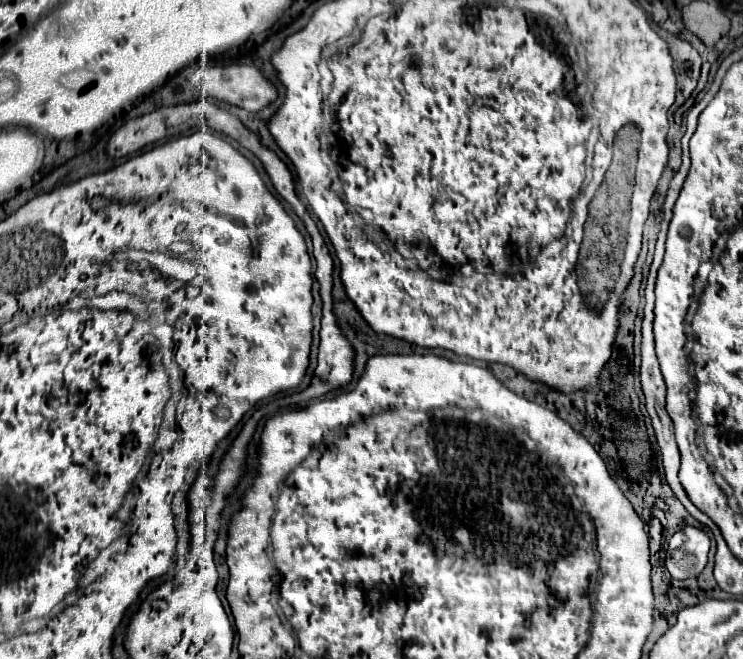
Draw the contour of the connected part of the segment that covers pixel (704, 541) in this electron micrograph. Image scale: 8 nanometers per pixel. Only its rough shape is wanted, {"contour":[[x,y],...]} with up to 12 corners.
{"contour":[[684,527],[670,539],[666,567],[674,579],[706,567],[710,537]]}

